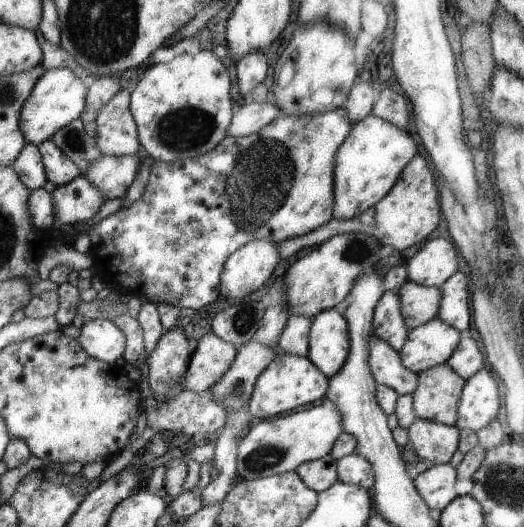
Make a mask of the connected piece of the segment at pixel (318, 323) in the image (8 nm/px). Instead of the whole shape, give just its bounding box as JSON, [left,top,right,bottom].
[307,307,349,379]

